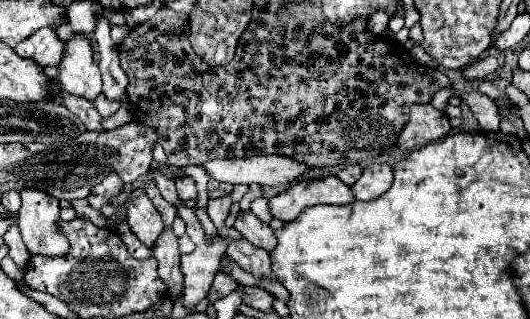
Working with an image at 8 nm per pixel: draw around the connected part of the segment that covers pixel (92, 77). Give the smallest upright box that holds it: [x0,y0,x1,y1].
[57,32,101,100]

